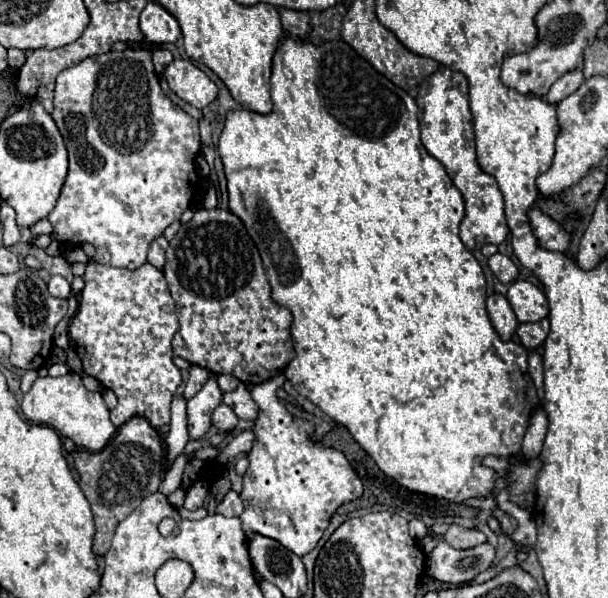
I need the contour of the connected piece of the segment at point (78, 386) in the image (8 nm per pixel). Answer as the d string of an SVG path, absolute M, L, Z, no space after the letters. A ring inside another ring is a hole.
M69 372L59 378L39 376L33 382L31 390L23 396L21 410L31 422L55 428L61 436L71 438L79 448L89 452L99 452L115 434L115 426L109 420L109 408L105 406L101 394L89 392L83 386L81 376L75 372Z

